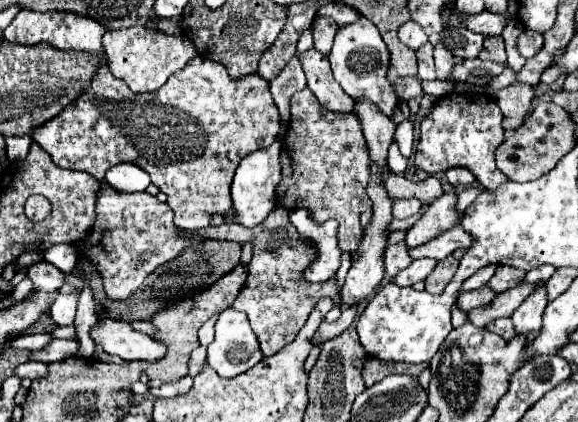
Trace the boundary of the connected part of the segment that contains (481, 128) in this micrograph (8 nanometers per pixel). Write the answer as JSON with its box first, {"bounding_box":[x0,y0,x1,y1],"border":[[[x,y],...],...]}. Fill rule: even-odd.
{"bounding_box":[414,91,506,189],"border":[[[466,91],[466,93],[448,93],[440,97],[432,111],[422,119],[420,123],[420,141],[414,153],[414,163],[416,167],[424,169],[428,175],[436,175],[440,171],[446,171],[450,167],[466,167],[486,189],[496,189],[500,183],[506,183],[504,175],[500,175],[496,163],[494,163],[494,151],[496,147],[504,141],[504,129],[502,129],[502,115],[500,107],[496,107],[496,99],[488,93],[476,93],[476,91]]]}

